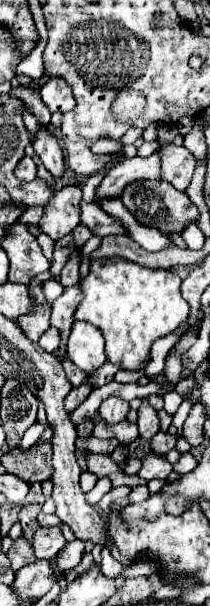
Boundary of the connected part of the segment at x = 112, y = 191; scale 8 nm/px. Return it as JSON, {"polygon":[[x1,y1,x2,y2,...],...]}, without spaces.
{"polygon":[[159,149,149,157,123,157,115,167,109,169,101,185,97,187,97,197,119,197,123,187,139,179,161,179,161,155]]}

